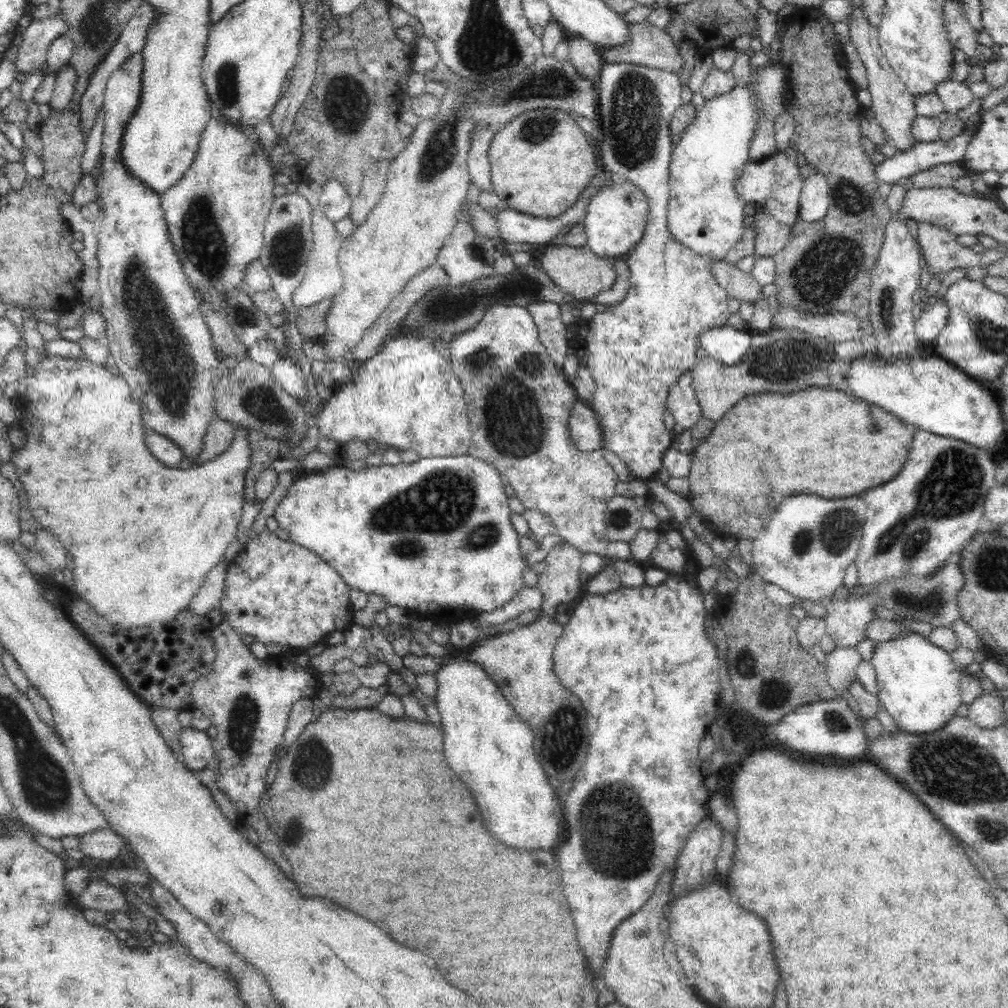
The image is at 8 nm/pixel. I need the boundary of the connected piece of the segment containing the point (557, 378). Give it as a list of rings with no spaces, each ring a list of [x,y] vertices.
[[[502,304],[490,306],[480,319],[480,322],[474,324],[474,328],[458,334],[448,344],[448,350],[446,350],[445,354],[448,357],[449,366],[452,366],[454,374],[458,377],[458,382],[464,391],[464,398],[466,398],[467,416],[471,430],[471,444],[467,455],[492,466],[503,481],[513,487],[514,496],[520,500],[525,509],[540,512],[550,519],[552,524],[558,529],[557,532],[562,542],[571,544],[582,554],[596,553],[606,557],[608,545],[611,541],[607,537],[605,511],[608,501],[616,495],[616,486],[619,482],[617,474],[609,466],[600,449],[593,452],[578,451],[578,448],[574,445],[574,441],[572,441],[572,437],[570,436],[569,418],[572,407],[577,403],[578,398],[570,381],[564,376],[563,371],[554,364],[545,346],[540,342],[536,325],[530,313],[528,313],[528,309],[522,306]]]

